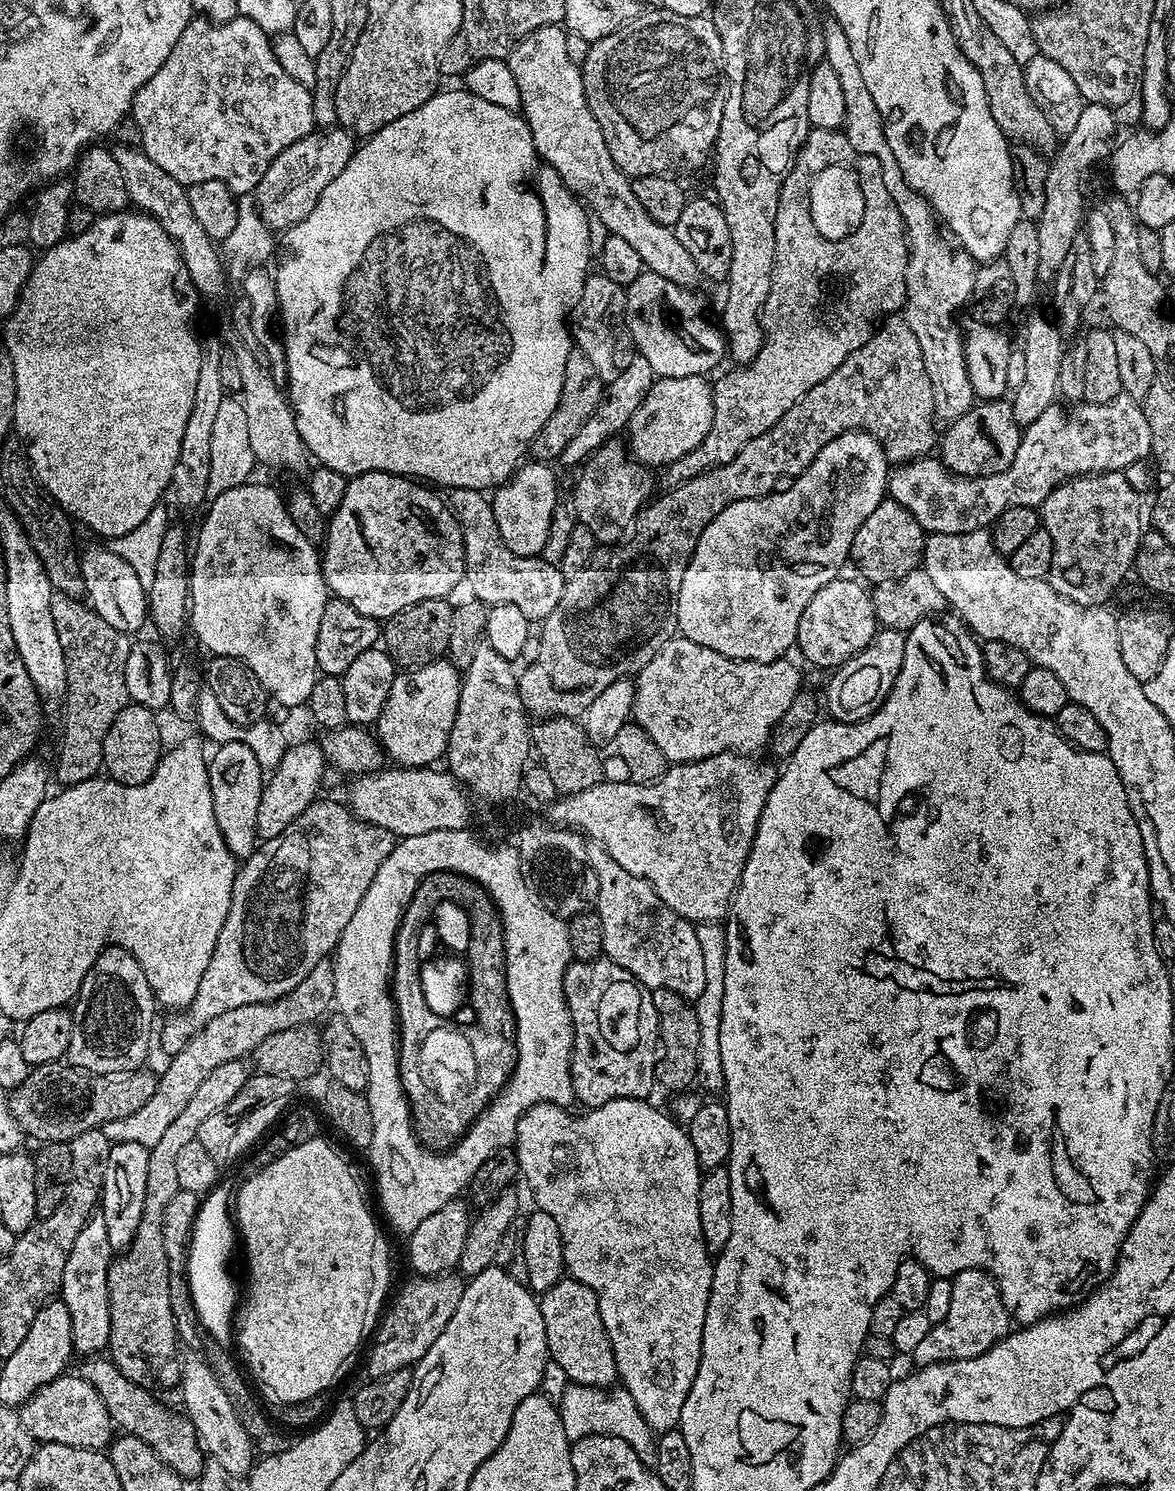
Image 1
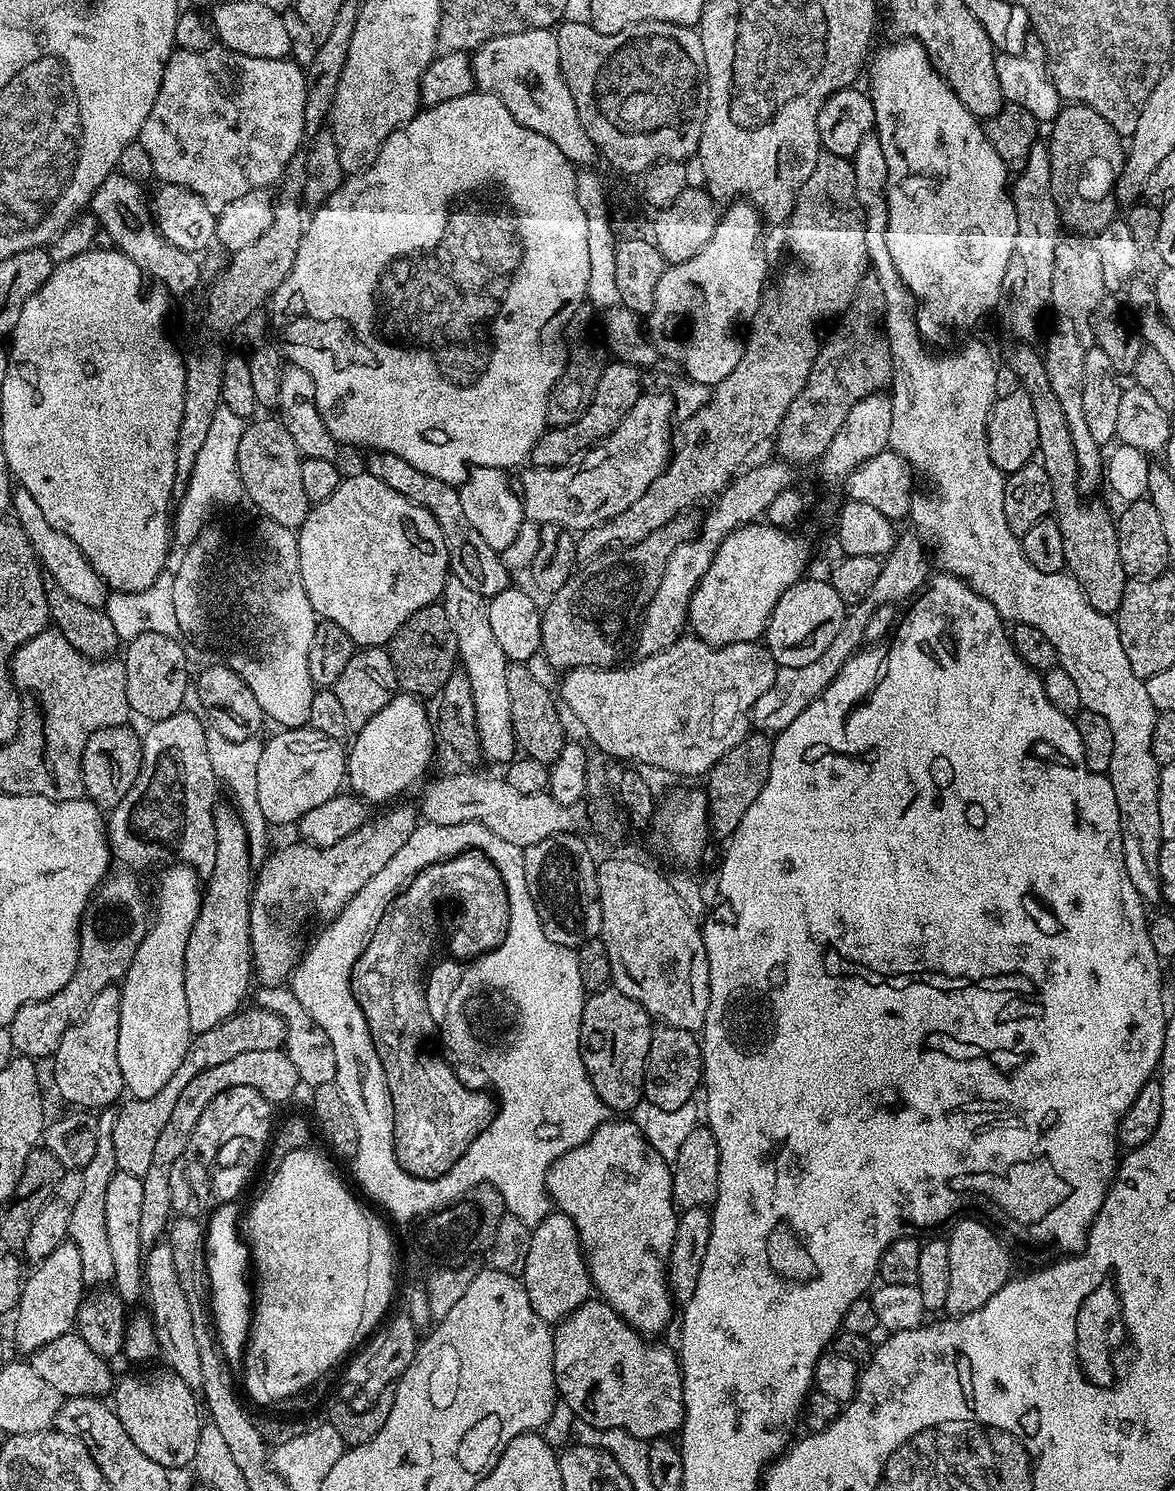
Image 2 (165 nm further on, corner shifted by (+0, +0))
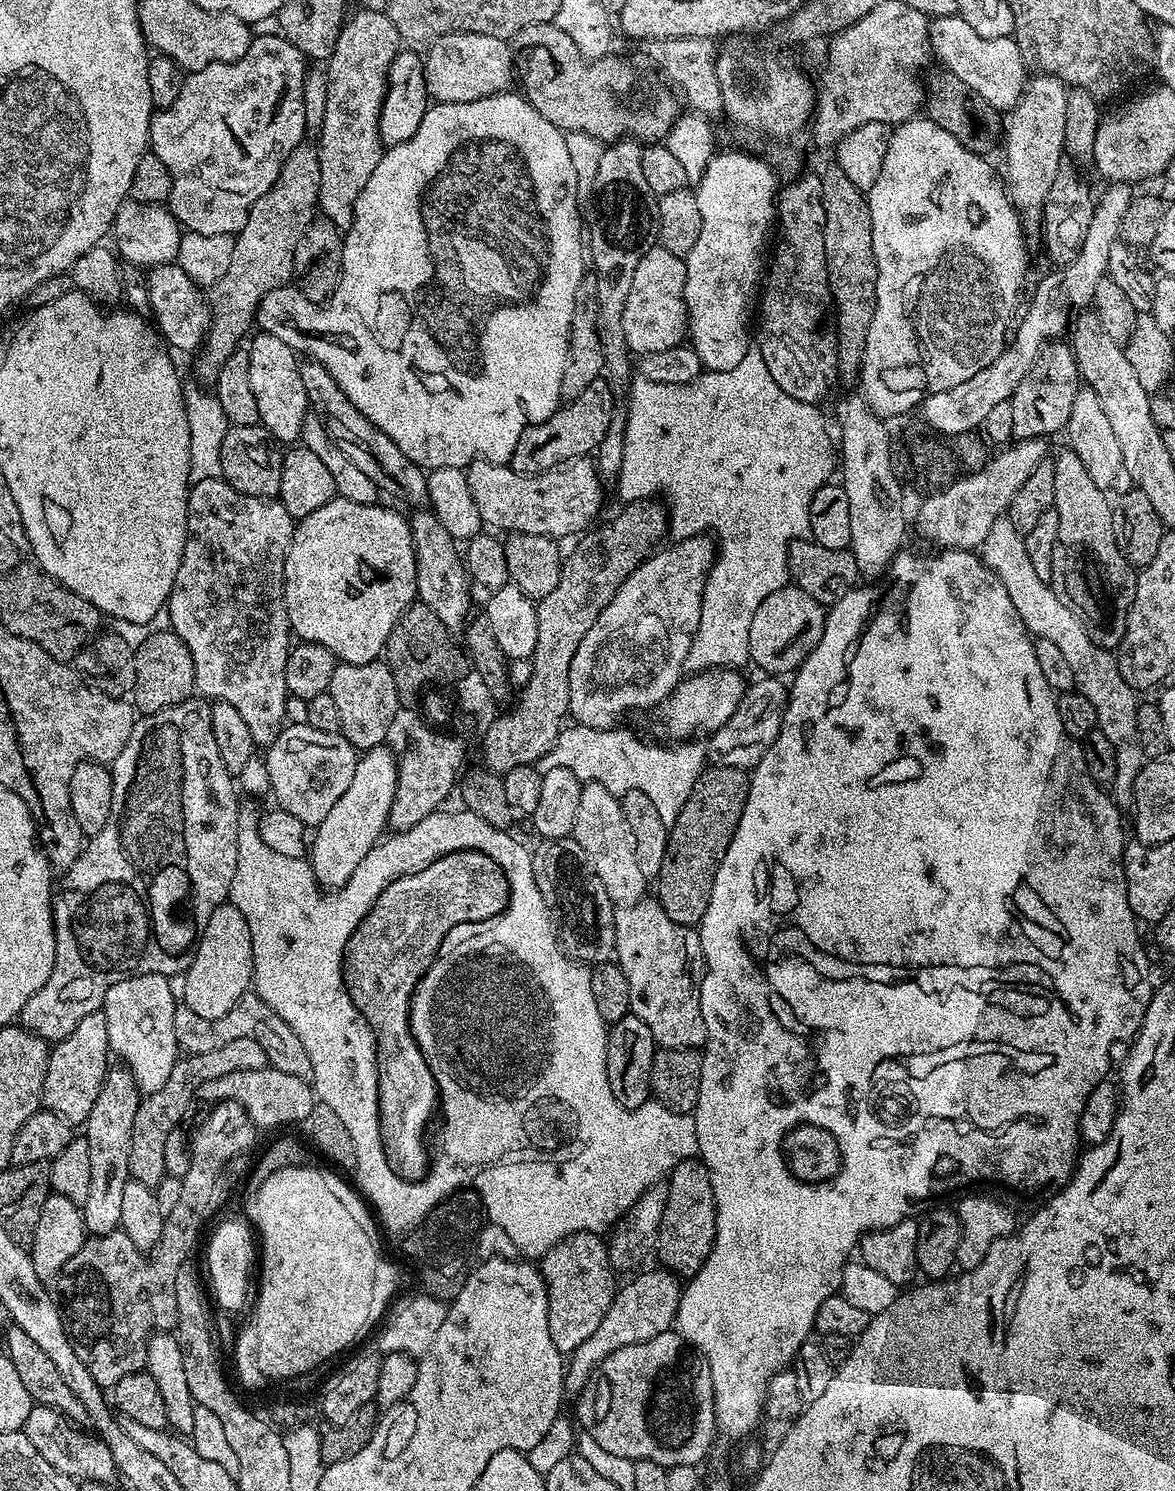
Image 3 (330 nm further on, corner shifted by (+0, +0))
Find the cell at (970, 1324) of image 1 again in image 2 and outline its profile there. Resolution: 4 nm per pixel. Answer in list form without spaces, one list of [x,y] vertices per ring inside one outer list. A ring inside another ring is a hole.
[[[983,1219],[959,1220],[951,1225],[952,1233],[946,1236],[950,1250],[950,1287],[946,1289],[946,1309],[962,1313],[972,1312],[990,1302],[1013,1272],[1012,1260],[1003,1242],[991,1232],[993,1229]]]

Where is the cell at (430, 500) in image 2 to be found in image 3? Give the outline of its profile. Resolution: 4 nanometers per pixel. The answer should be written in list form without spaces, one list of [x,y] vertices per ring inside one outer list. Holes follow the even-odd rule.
[[[305,359],[300,365],[300,373],[306,385],[306,398],[311,411],[326,426],[326,434],[334,438],[334,446],[338,446],[338,450],[342,450],[342,454],[346,454],[346,458],[350,458],[350,462],[354,462],[354,466],[358,466],[358,470],[362,470],[362,474],[366,474],[381,493],[389,492],[404,504],[427,505],[428,477],[425,469],[406,458],[406,454],[402,454],[402,450],[398,450],[398,446],[394,446],[394,442],[390,442],[390,438],[386,438],[386,434],[382,434],[382,430],[378,430],[378,426],[366,418],[366,414],[357,410],[354,402],[342,394],[334,378],[330,378],[326,366],[316,360]]]

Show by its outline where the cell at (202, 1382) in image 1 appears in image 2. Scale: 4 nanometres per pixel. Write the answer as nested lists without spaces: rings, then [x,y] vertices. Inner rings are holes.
[[[167,1242],[153,1244],[147,1249],[144,1257],[144,1286],[146,1289],[147,1311],[152,1318],[152,1325],[158,1338],[160,1356],[165,1360],[167,1367],[175,1372],[191,1386],[200,1386],[202,1382],[202,1358],[198,1358],[198,1338],[194,1338],[194,1318],[190,1315],[190,1305],[186,1302],[186,1293],[182,1286],[178,1286],[178,1274],[174,1267],[174,1254],[170,1254]]]

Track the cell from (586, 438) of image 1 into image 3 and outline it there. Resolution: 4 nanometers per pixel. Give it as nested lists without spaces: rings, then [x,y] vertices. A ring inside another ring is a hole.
[[[601,378],[590,382],[578,398],[561,403],[556,413],[546,422],[532,424],[518,438],[518,446],[514,446],[514,454],[510,467],[515,472],[535,474],[549,472],[551,468],[559,468],[565,462],[571,462],[595,453],[596,447],[606,438],[606,430],[610,430],[613,412],[617,411],[616,396],[613,385]]]

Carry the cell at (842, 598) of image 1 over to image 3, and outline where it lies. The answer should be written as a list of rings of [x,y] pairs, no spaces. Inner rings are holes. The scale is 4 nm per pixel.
[[[795,586],[774,590],[774,594],[766,597],[762,606],[758,606],[758,610],[754,610],[754,618],[750,622],[749,661],[753,665],[756,663],[764,671],[761,673],[772,678],[783,677],[785,675],[783,672],[788,672],[787,674],[795,673],[796,669],[800,667],[800,663],[810,654],[810,650],[814,646],[818,646],[818,642],[822,638],[825,619],[825,605],[820,604],[810,594],[806,594],[806,590]]]

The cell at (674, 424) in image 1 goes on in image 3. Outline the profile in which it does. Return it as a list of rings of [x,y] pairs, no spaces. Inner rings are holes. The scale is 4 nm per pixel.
[[[588,458],[535,474],[515,472],[510,466],[478,459],[473,460],[466,471],[470,494],[474,496],[474,506],[478,508],[481,521],[487,527],[489,524],[492,528],[501,528],[504,534],[521,532],[553,538],[575,537],[583,533],[600,512],[602,477]]]

